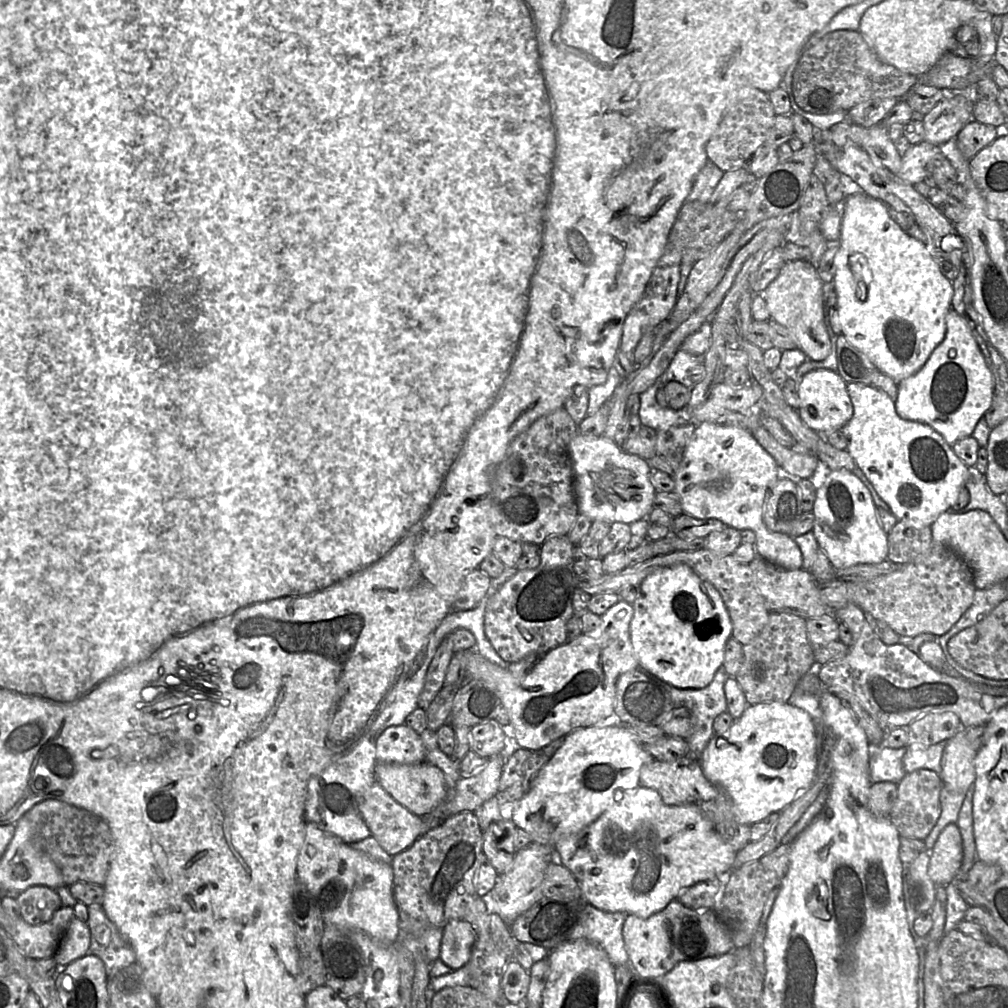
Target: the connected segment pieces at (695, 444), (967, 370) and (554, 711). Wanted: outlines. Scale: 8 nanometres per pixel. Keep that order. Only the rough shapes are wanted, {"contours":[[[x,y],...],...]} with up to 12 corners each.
{"contours":[[[696,425],[673,475],[684,514],[756,535],[761,558],[804,570],[763,521],[782,469],[751,432]],[[952,308],[945,338],[898,383],[895,409],[953,446],[991,406],[994,378]],[[619,601],[601,635],[551,649],[521,677],[465,653],[539,751],[615,713],[617,679],[639,666]]]}

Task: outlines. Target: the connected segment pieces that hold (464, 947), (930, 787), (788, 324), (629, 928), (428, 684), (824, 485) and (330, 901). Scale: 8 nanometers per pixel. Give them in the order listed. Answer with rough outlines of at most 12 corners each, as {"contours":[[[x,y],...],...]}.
{"contours":[[[464,919],[443,928],[440,959],[452,970],[471,959],[477,933]],[[917,769],[898,784],[889,819],[926,839],[941,814],[941,777]],[[785,262],[761,296],[807,359],[826,359],[823,281]],[[678,899],[627,914],[633,973],[660,978],[681,961],[735,949],[713,909]],[[442,641],[428,667],[418,706],[426,710],[445,685],[454,652]],[[818,478],[816,541],[835,569],[888,560],[871,493]],[[306,821],[297,877],[325,925],[397,941],[390,864]]]}

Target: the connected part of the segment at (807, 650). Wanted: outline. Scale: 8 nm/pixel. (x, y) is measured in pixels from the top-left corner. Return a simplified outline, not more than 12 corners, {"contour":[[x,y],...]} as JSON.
{"contour":[[771,612],[734,676],[748,704],[788,702],[817,666],[806,619]]}

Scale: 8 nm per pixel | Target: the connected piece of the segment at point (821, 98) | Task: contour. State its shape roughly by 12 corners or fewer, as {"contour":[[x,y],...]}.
{"contour":[[858,31],[802,49],[797,105],[818,115],[904,99],[919,77],[882,62]]}

